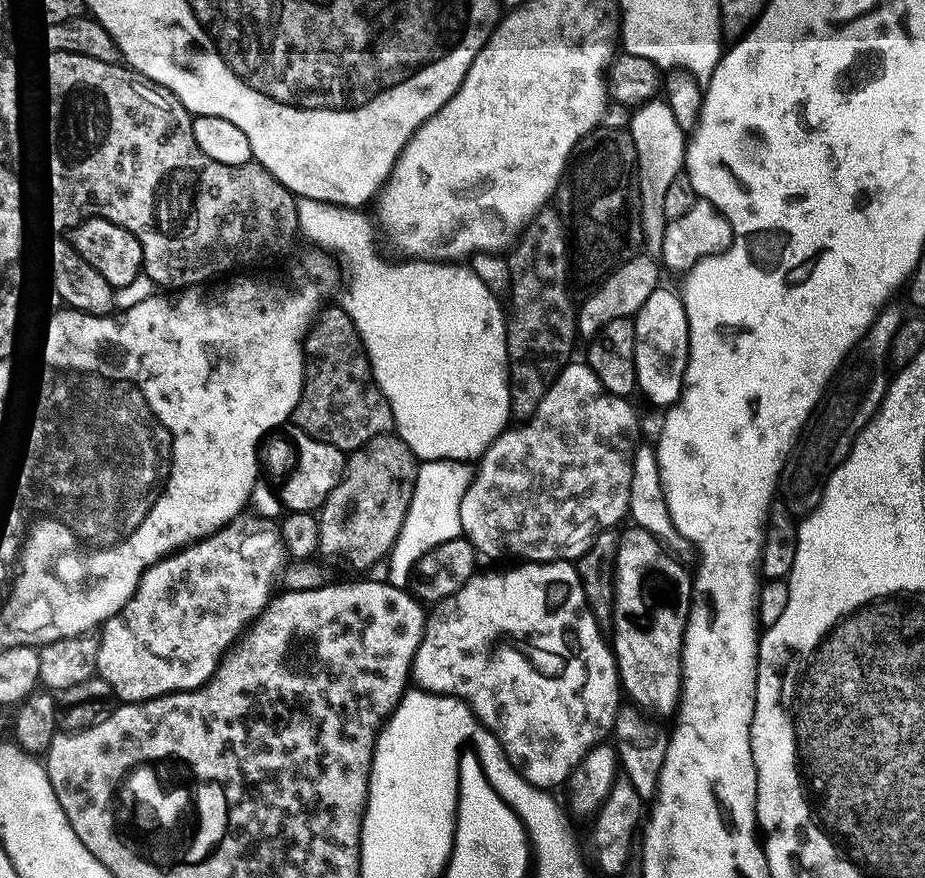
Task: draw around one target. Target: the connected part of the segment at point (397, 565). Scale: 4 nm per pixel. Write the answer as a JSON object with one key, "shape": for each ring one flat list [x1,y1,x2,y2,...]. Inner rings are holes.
{"shape":[[430,460,421,463,416,469,416,489,412,495,412,501,408,507,408,513,404,519,402,530,398,534,396,543,390,549,388,560,387,583,396,588,404,588,409,583,410,575,416,567,420,557,437,548,450,537,451,521,440,518,440,514,453,507,456,497,459,465,451,460]]}

